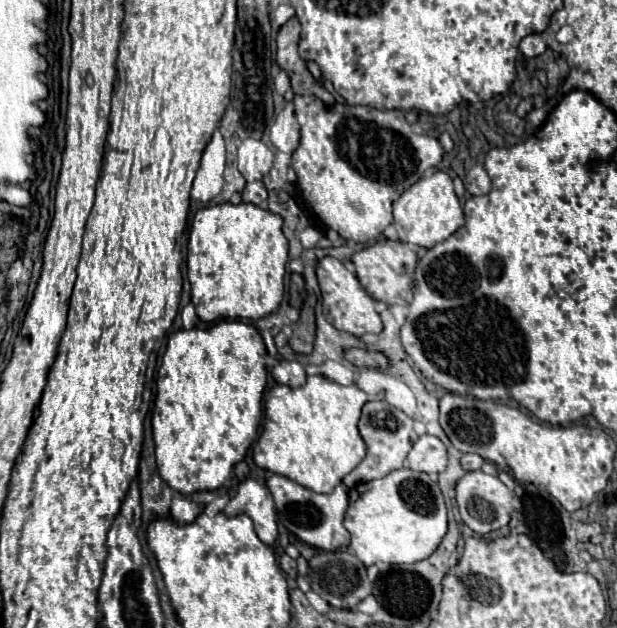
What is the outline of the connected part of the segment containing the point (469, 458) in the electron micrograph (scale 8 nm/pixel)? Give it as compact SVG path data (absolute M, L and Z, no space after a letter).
M464 454L462 456L462 468L464 470L480 470L484 464L484 458L478 454Z

